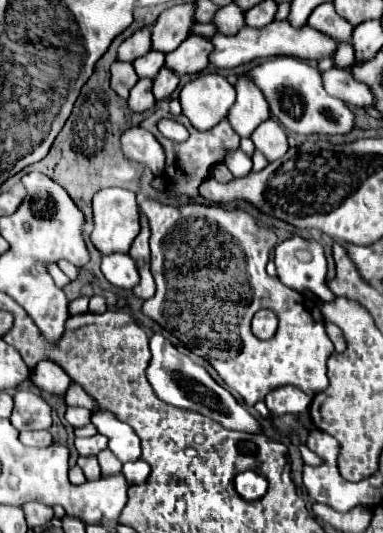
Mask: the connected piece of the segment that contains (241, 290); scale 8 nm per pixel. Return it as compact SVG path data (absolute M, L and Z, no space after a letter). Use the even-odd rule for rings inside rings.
M145 199L139 207L151 227L151 273L157 283L157 293L143 305L145 315L177 335L189 351L207 359L219 377L235 389L249 407L283 385L297 385L305 393L321 393L327 389L329 379L325 363L333 353L333 345L325 333L319 303L299 291L287 289L279 279L267 275L265 265L271 249L277 245L277 237L271 229L261 227L253 215L241 209L225 209L215 203L173 207L155 199ZM265 307L277 313L279 329L275 337L261 341L251 333L251 319Z

